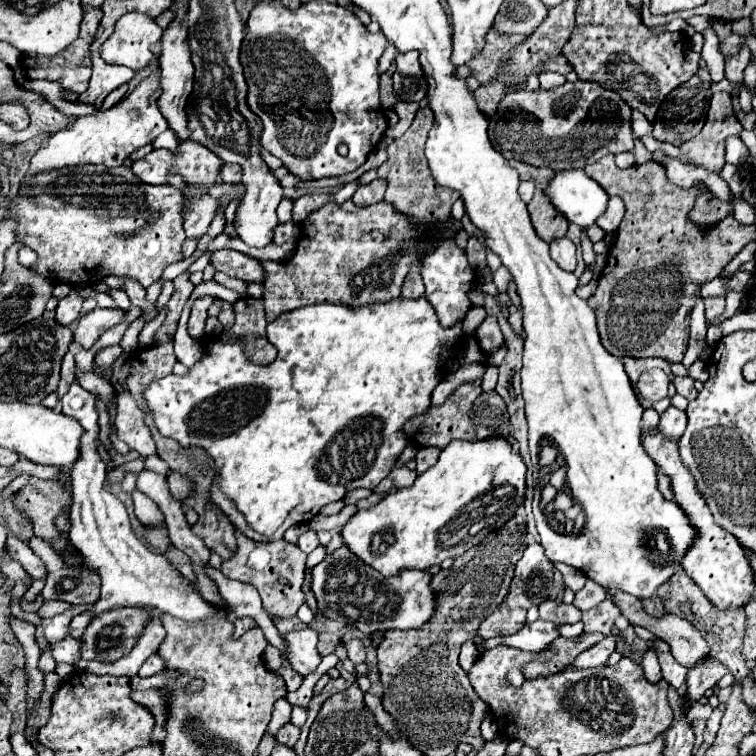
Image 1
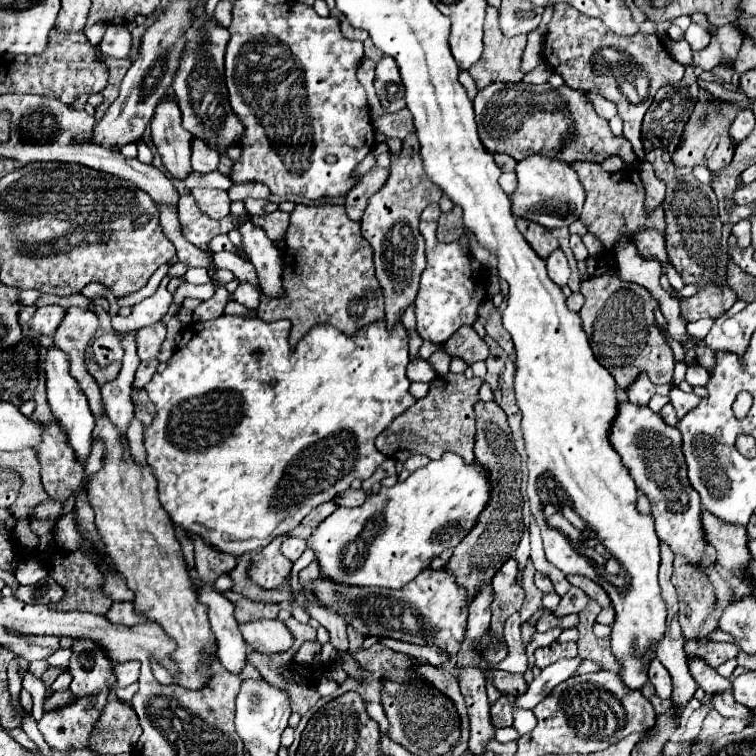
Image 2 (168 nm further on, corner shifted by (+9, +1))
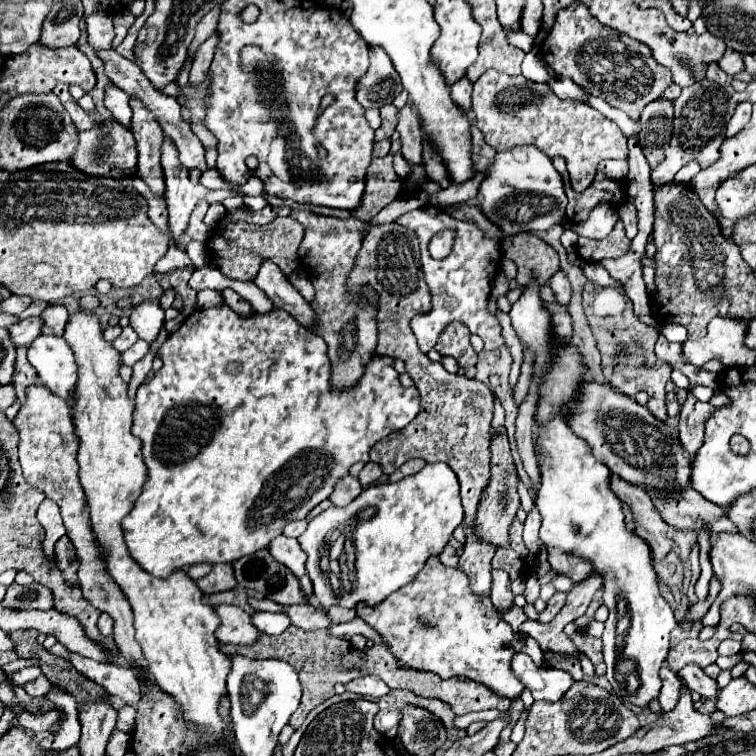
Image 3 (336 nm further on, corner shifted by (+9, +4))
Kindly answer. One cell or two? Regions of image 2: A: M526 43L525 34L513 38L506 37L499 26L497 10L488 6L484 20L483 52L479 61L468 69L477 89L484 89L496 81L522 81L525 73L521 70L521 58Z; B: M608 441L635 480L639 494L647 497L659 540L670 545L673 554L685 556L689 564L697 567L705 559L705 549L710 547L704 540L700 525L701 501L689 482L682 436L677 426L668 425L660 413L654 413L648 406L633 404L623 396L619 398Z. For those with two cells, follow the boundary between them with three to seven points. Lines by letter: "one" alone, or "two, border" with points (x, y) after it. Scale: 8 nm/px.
A: one
B: one

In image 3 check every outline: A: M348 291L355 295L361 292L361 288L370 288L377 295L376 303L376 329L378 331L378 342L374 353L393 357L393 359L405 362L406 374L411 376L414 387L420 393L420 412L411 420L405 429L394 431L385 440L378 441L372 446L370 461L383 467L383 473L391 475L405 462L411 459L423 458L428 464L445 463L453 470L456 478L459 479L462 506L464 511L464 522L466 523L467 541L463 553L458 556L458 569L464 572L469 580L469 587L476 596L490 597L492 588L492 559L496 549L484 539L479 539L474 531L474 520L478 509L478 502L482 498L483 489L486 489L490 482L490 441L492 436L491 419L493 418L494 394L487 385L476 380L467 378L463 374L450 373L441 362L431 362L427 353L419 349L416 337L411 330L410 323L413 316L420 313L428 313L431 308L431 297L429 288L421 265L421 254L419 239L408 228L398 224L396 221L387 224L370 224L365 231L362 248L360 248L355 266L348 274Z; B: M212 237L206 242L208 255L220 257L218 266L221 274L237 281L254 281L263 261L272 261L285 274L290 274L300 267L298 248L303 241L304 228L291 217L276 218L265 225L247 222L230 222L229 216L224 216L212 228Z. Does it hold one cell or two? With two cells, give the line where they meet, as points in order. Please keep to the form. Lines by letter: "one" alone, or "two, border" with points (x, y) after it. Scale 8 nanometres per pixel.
A: one
B: one

